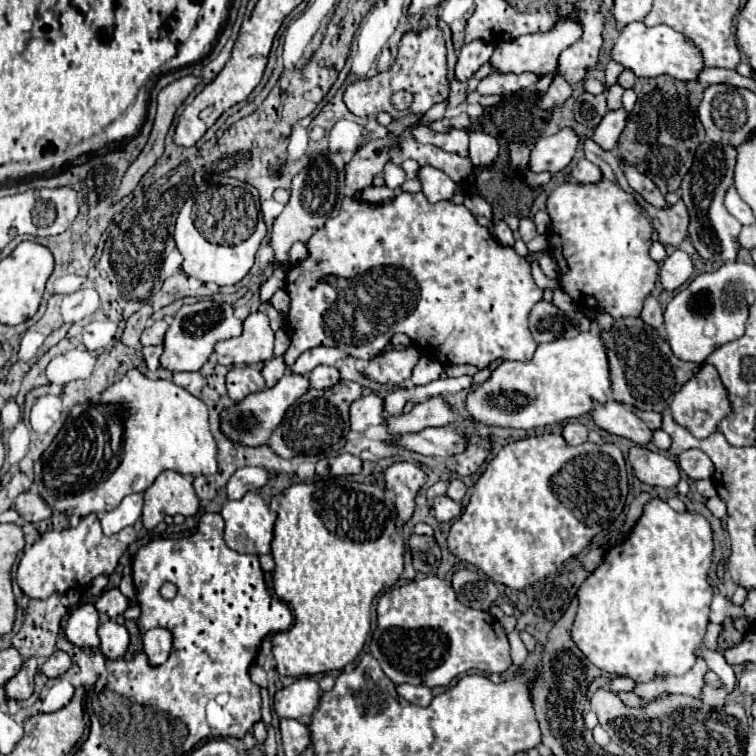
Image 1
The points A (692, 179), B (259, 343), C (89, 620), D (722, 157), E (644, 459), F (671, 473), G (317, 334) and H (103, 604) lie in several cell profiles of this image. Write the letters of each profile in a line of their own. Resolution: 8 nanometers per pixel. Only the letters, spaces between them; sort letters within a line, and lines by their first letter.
A D
B
C
E F
G
H

